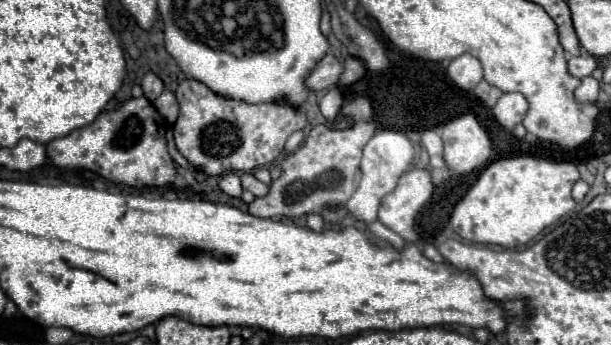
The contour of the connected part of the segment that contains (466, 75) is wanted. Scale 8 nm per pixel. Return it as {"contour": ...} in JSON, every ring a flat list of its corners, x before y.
{"contour":[[464,53,450,61,448,65,448,77,464,91,474,89,482,81,482,65,476,57]]}

